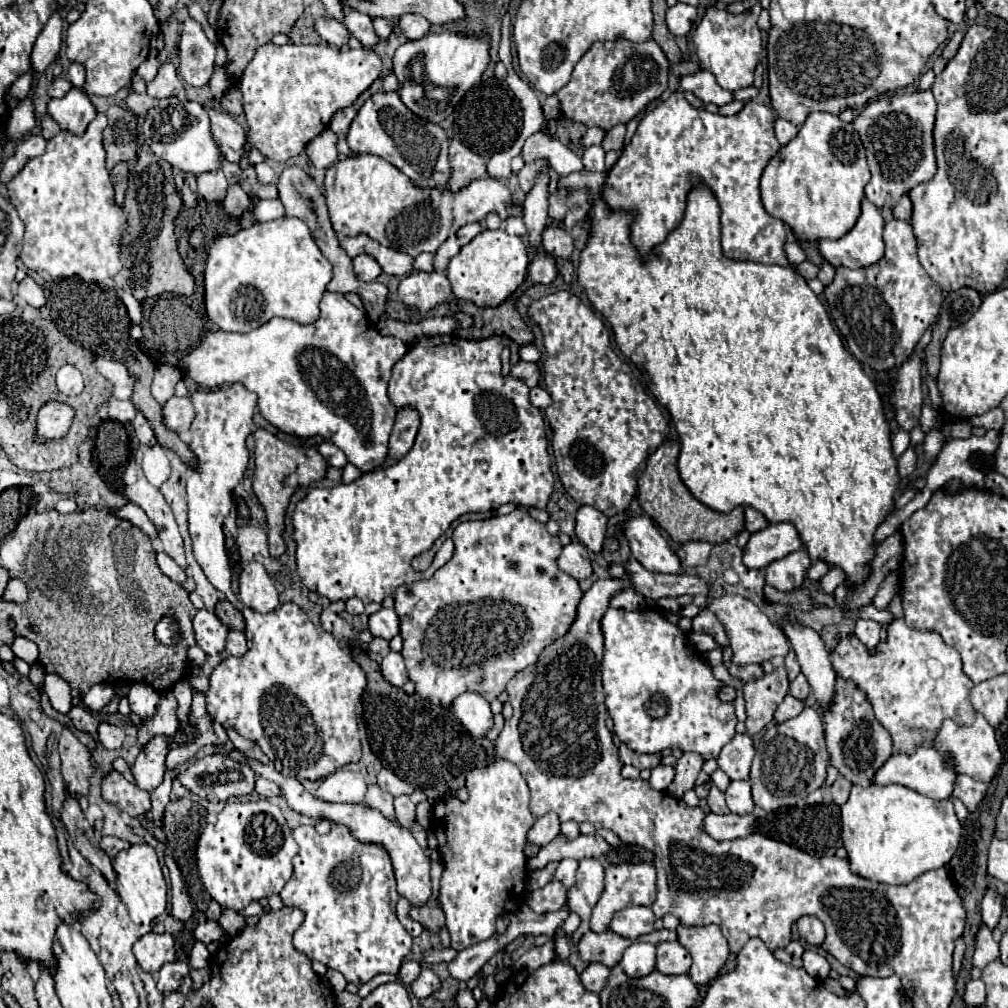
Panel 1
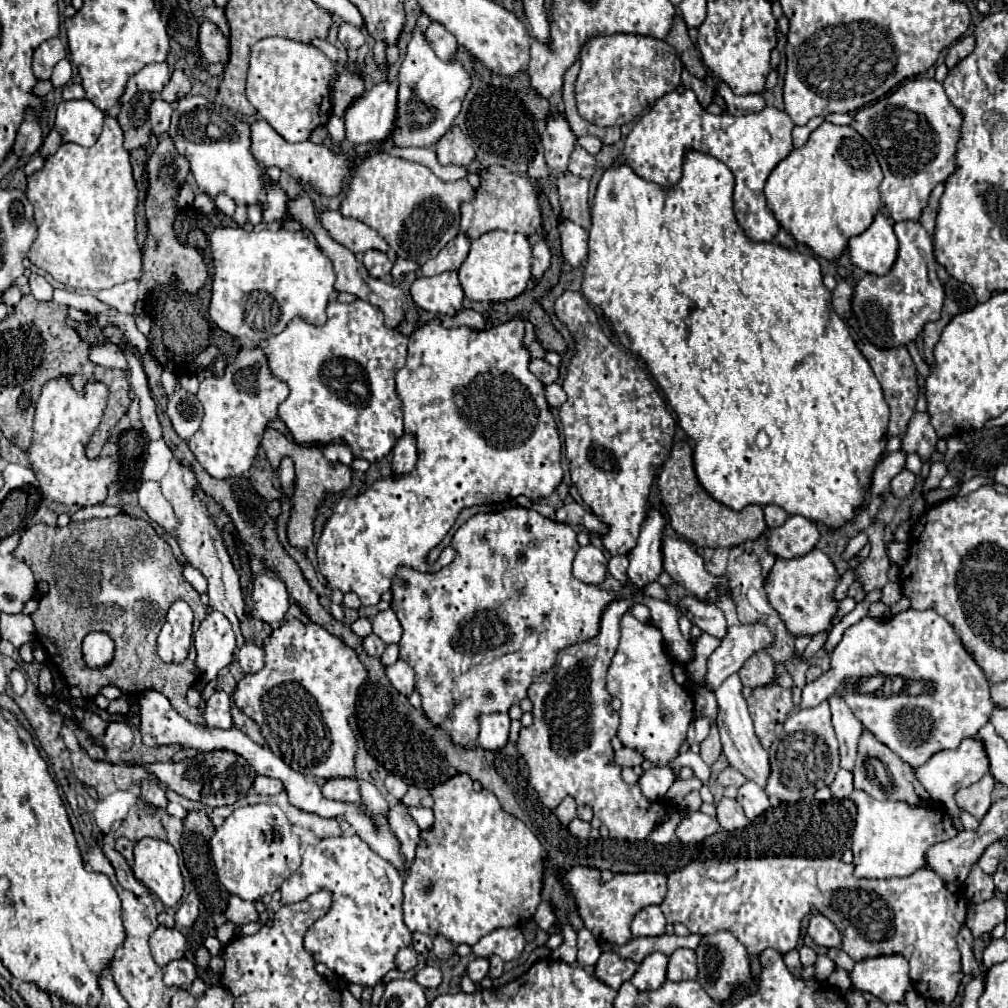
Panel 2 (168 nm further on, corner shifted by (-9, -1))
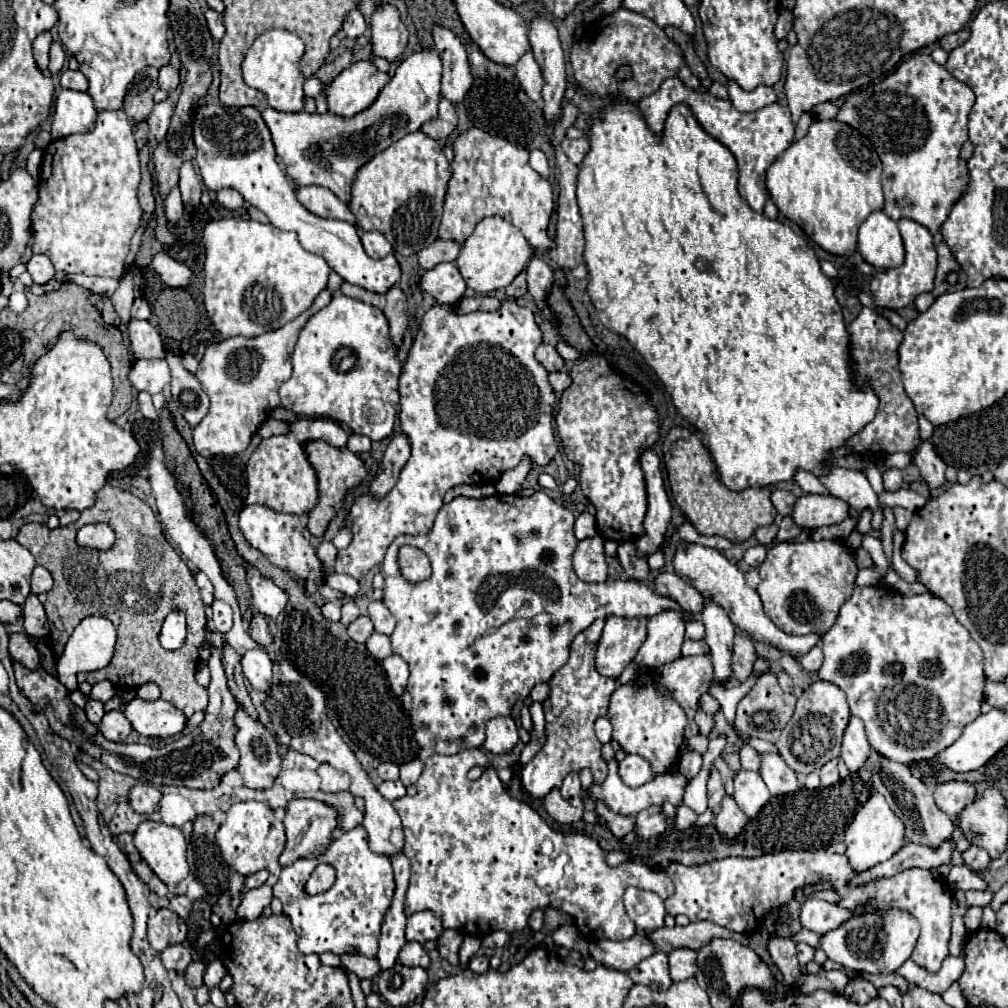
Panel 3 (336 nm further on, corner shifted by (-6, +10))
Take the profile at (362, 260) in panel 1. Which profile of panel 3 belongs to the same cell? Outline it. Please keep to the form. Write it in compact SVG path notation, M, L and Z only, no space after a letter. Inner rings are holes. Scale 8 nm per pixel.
M363 232L361 234L361 242L363 242L363 248L365 252L371 256L371 258L383 258L387 254L393 252L391 244L387 242L387 238L383 238L383 234L379 232Z

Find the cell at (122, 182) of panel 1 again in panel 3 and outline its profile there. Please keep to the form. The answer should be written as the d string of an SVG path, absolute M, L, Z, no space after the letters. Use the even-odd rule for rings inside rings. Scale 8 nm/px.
M143 120L143 122L135 122L133 124L133 136L135 136L135 140L137 140L137 146L139 148L143 148L145 146L145 142L147 142L147 132L149 132L149 126L147 126L147 122Z

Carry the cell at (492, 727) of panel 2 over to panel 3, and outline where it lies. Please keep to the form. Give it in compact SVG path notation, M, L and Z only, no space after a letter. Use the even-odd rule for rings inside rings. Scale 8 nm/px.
M499 716L499 718L491 718L487 722L487 738L483 744L483 748L487 752L509 754L509 752L513 752L517 742L519 742L519 734L517 734L517 726L515 726L513 718Z

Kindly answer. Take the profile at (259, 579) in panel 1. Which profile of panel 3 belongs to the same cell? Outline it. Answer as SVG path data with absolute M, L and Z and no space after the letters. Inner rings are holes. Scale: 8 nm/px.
M253 576L249 580L249 588L251 588L251 600L253 600L253 606L263 614L263 616L269 616L269 618L277 618L285 604L287 604L287 594L275 586L269 578L263 578L263 576Z

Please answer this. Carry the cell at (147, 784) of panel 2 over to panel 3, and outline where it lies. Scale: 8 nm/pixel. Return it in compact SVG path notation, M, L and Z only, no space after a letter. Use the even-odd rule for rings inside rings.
M137 784L129 792L129 806L139 814L151 814L161 800L161 792L151 784Z

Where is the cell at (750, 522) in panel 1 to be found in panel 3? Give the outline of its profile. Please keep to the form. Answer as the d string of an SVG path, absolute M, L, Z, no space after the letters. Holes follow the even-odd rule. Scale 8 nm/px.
M773 490L773 494L771 494L771 502L777 508L779 516L791 514L791 510L795 506L795 500L797 500L797 496L789 490Z

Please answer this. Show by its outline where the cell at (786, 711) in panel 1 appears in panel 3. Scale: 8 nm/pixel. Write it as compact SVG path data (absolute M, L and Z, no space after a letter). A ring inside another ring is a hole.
M857 586L853 596L839 608L835 624L823 634L821 642L825 662L819 678L845 690L851 714L863 720L871 748L883 758L901 764L929 760L951 746L963 728L981 714L979 706L985 688L983 650L939 596L929 592L903 596L889 586Z

